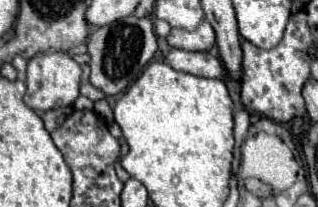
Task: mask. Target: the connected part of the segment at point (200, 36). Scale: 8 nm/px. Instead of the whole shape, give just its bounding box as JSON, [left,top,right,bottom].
[168,20,214,52]

